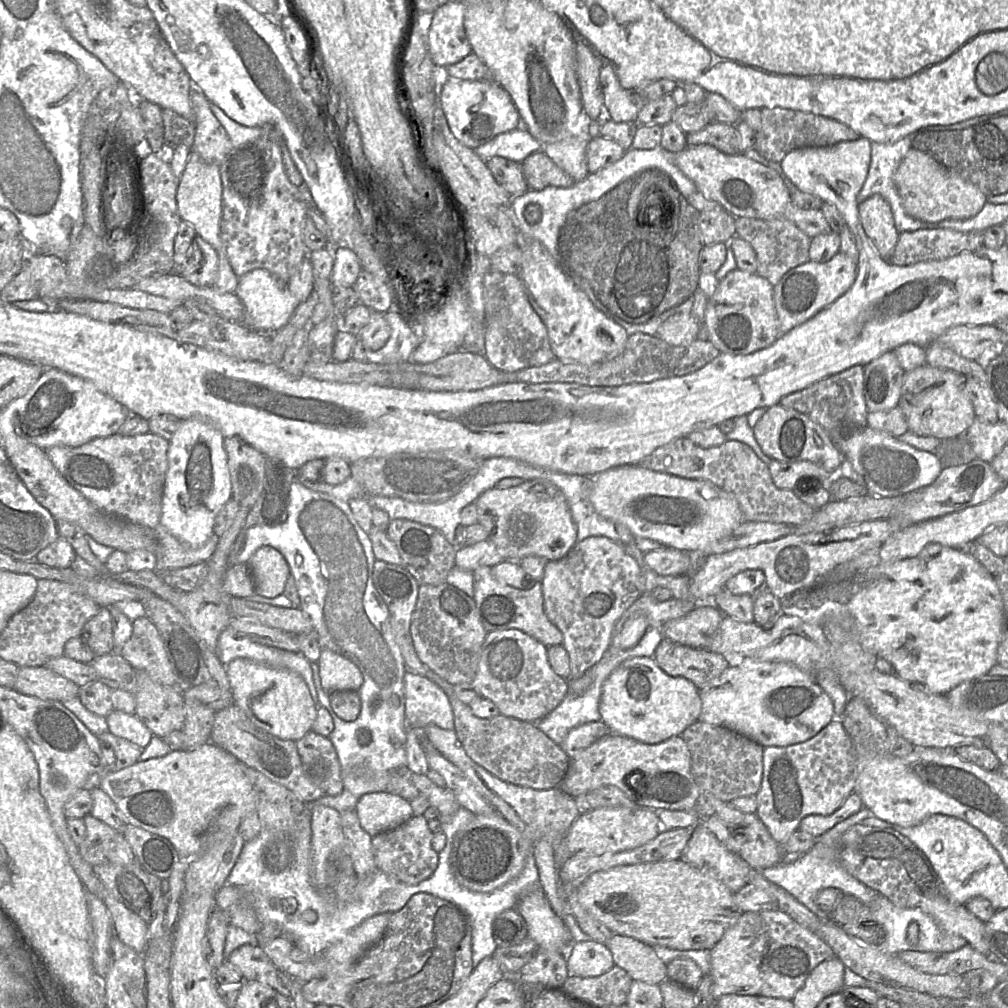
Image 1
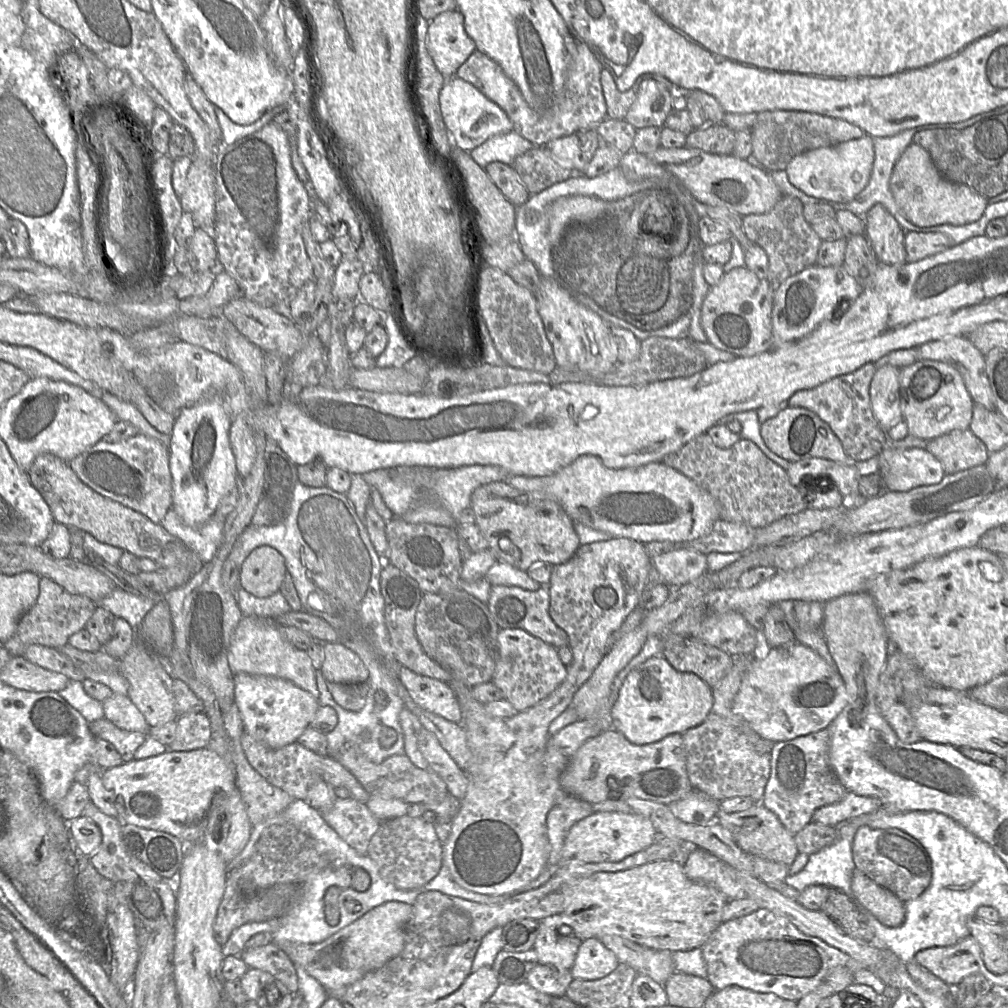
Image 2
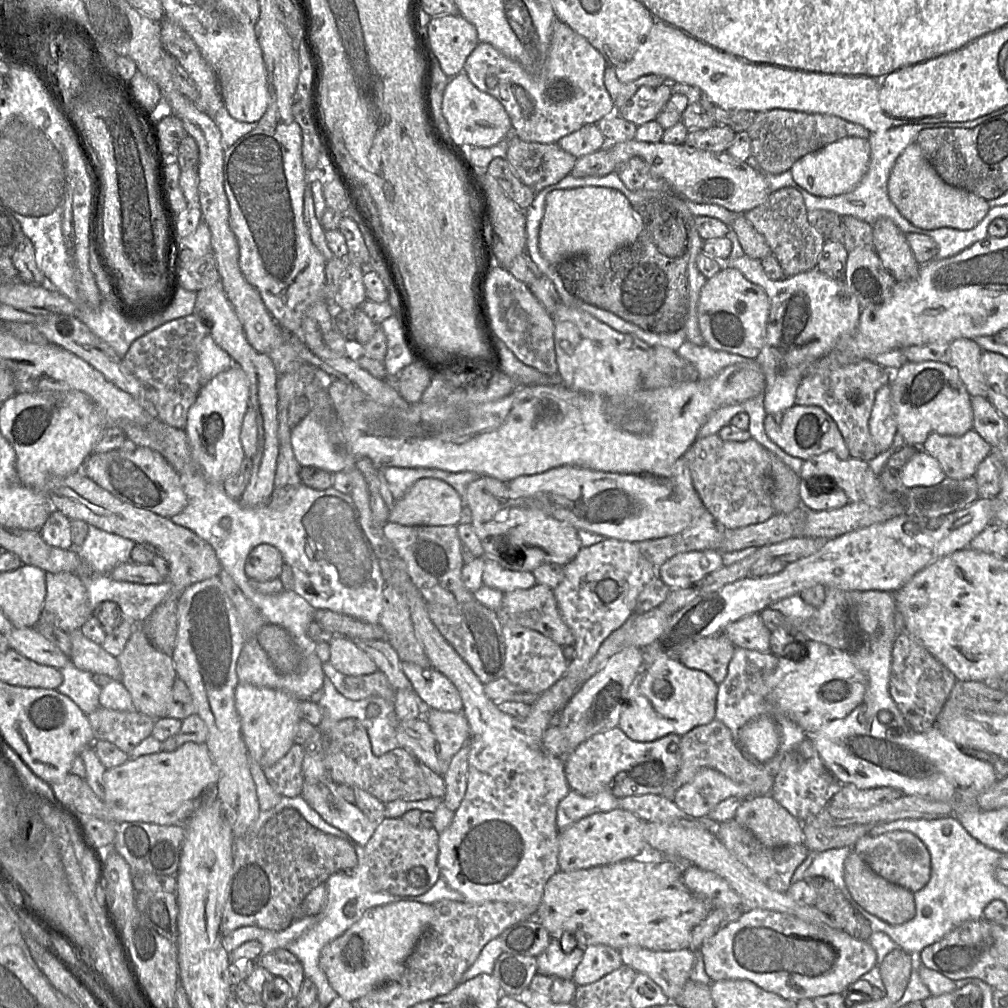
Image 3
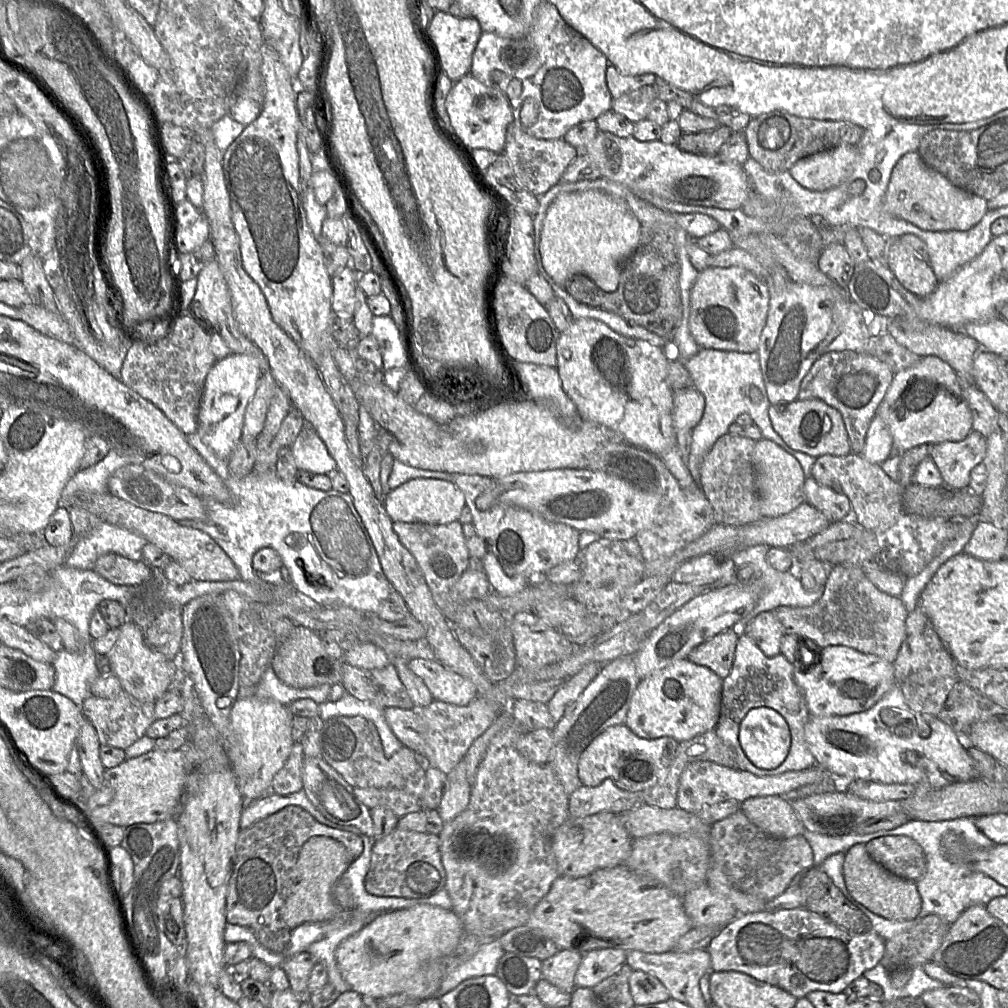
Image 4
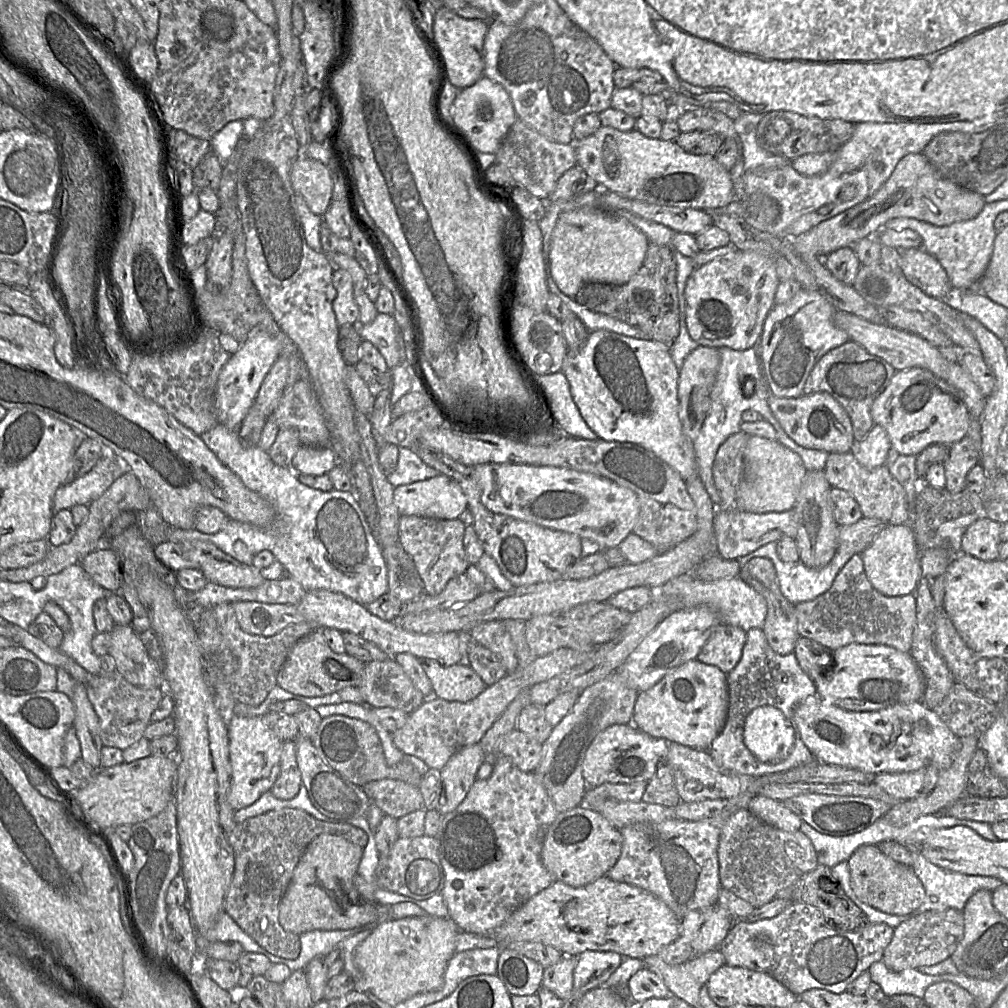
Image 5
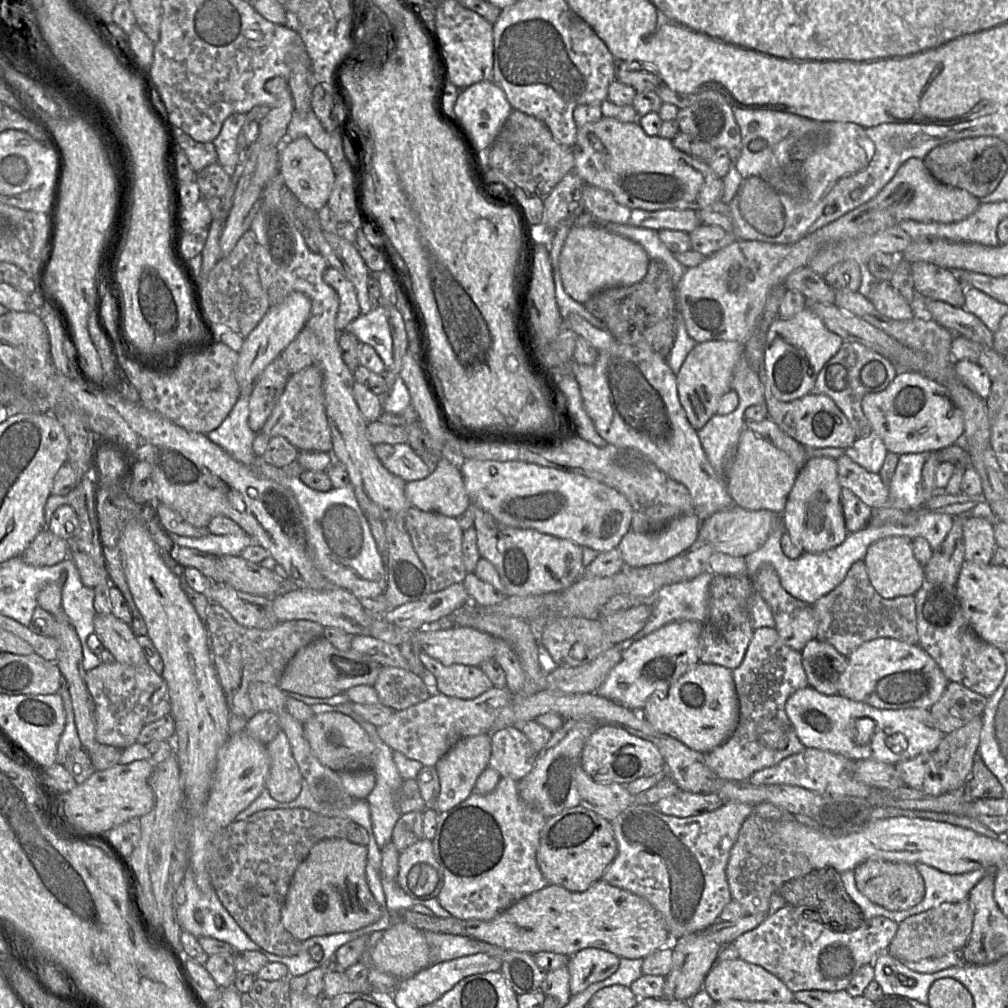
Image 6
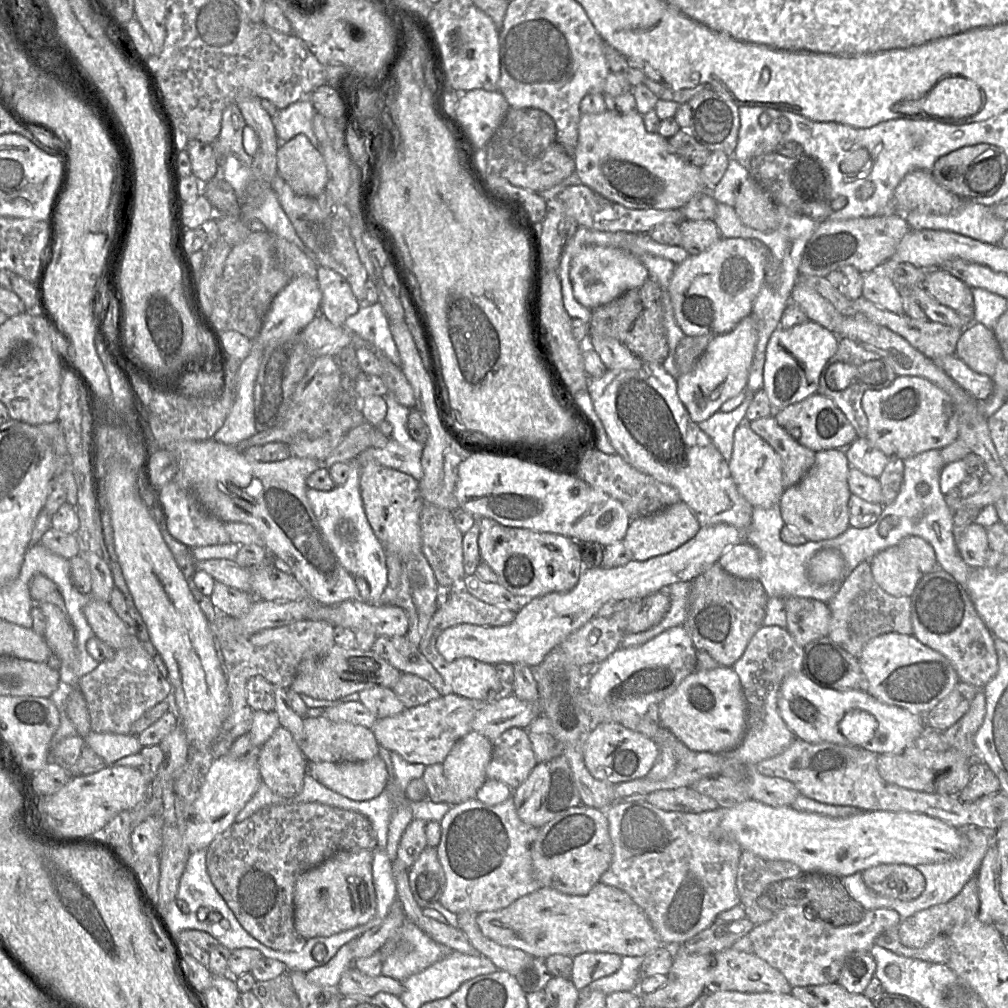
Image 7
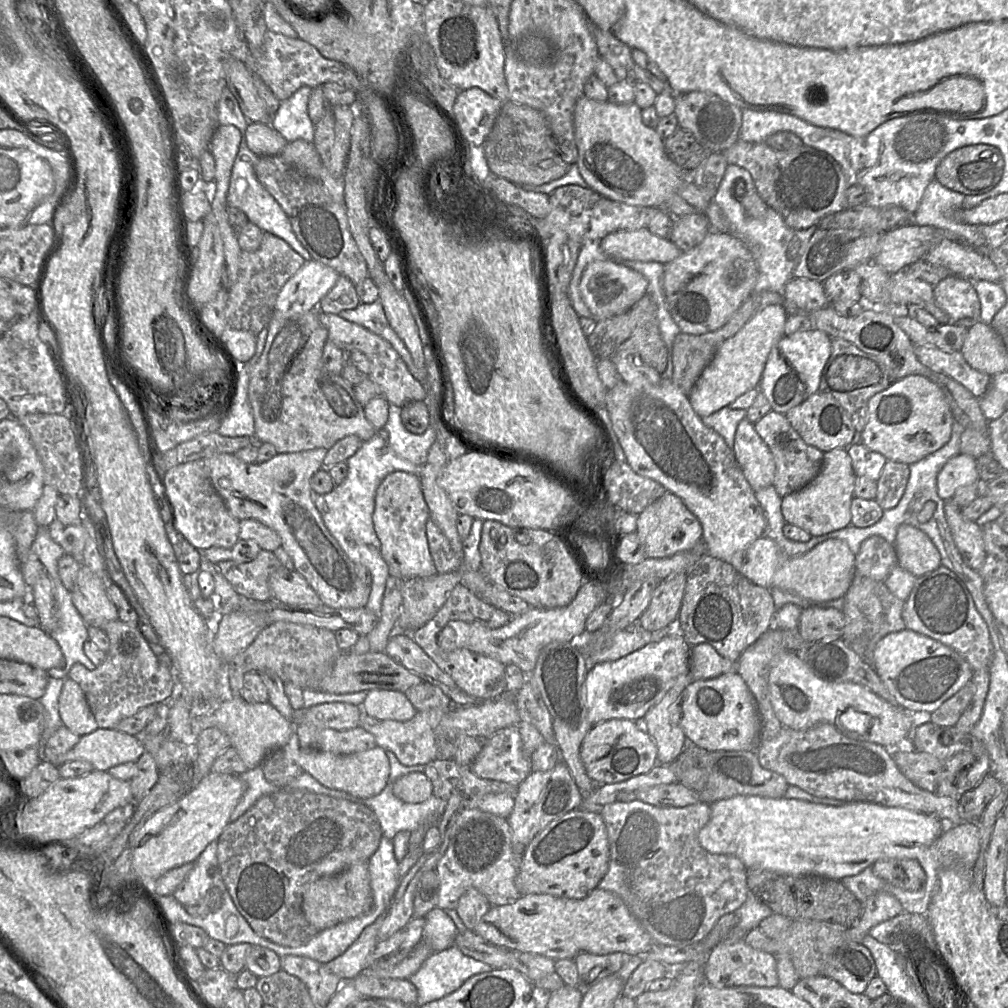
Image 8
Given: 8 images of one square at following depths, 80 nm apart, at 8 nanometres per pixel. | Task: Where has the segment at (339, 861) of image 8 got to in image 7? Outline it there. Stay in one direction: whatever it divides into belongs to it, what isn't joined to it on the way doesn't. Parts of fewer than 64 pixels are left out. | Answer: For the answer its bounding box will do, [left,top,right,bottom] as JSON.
[206,802,377,952]

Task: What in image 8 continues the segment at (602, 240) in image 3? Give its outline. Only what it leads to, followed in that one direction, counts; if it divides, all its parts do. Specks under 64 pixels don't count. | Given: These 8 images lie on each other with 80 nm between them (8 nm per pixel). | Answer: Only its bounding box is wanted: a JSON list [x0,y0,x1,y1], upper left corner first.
[579,258,647,320]

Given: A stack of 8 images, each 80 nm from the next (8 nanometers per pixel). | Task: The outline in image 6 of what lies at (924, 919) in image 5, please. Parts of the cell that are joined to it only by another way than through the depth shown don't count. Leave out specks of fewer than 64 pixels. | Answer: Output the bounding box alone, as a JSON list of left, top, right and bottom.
[887,898,974,962]

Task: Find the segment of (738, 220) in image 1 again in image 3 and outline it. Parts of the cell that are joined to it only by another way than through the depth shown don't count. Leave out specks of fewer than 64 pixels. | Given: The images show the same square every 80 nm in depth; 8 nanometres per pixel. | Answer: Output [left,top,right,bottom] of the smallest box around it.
[743,187,827,277]

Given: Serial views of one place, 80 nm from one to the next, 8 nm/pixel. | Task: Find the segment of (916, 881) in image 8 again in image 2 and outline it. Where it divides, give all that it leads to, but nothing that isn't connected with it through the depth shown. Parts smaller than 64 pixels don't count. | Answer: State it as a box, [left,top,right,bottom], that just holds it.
[851,869,904,927]

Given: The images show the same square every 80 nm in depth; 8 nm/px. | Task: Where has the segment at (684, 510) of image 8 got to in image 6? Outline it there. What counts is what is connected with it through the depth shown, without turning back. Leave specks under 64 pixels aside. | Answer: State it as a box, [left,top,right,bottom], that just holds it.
[617,513,701,567]

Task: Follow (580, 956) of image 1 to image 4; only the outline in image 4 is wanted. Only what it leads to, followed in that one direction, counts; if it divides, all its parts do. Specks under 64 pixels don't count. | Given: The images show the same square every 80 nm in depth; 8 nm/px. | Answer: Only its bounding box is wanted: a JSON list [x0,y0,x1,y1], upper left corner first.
[575,949,626,988]

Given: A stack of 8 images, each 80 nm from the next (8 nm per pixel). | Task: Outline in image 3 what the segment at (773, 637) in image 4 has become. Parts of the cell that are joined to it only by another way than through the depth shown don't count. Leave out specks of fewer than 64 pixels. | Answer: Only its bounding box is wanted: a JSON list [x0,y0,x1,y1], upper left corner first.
[722,614,771,653]

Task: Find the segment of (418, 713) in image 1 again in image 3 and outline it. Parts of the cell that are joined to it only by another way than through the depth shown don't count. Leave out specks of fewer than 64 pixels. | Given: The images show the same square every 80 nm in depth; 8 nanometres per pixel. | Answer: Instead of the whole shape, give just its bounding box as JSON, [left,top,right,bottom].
[403,662,463,713]

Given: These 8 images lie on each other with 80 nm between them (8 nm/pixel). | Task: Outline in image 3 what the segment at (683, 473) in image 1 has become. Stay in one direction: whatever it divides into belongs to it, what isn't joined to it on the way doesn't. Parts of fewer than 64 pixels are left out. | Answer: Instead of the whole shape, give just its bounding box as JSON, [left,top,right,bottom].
[682,435,775,529]

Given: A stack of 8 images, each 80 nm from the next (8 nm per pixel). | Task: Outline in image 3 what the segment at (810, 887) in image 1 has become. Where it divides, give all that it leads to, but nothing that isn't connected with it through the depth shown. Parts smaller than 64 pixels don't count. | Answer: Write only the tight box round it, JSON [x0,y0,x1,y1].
[803,847,859,909]

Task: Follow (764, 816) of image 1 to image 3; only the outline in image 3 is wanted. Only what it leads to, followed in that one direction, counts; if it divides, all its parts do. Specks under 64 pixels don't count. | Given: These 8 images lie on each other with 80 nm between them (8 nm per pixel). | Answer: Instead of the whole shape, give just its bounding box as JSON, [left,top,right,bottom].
[771,735,842,823]

